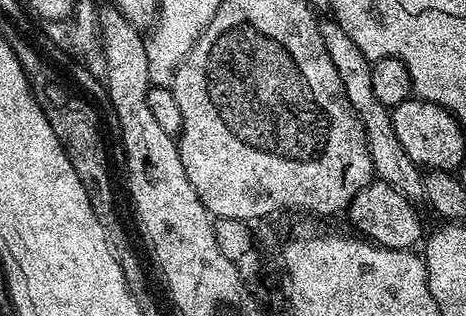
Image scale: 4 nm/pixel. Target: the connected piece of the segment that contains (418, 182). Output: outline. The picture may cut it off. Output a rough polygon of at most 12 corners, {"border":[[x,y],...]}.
{"border":[[334,18],[321,39],[357,118],[375,176],[422,201],[424,173],[405,154],[391,109],[373,94],[372,61]]}

